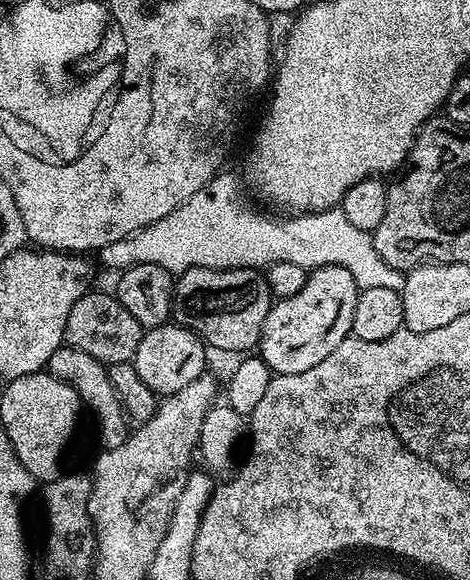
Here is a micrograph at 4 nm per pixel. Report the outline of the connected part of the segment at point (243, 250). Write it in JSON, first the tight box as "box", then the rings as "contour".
{"box":[100,173,406,292],"contour":[[[226,173],[215,174],[200,192],[192,192],[192,196],[188,196],[180,208],[168,212],[164,220],[156,220],[156,224],[148,224],[132,236],[105,246],[100,252],[103,264],[113,272],[136,264],[160,264],[160,268],[171,272],[188,268],[256,270],[273,262],[300,264],[307,272],[319,270],[321,266],[339,266],[352,275],[359,290],[392,288],[400,292],[404,288],[406,274],[380,260],[373,233],[352,225],[341,208],[269,218],[264,211],[250,206],[240,178],[238,183],[236,175]]]}

